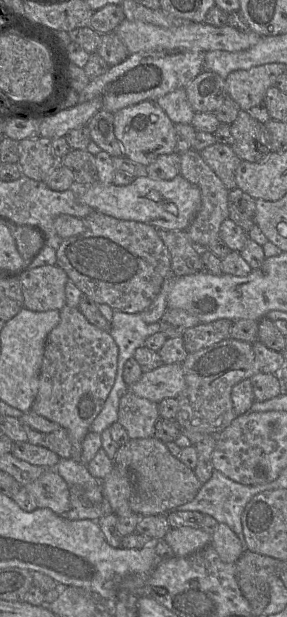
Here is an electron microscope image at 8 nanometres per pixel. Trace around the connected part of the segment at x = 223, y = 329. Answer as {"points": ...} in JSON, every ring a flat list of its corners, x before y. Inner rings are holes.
{"points":[[220,319,211,323,200,323,188,328,182,335,184,347,190,353,212,346,230,338,233,321]]}

